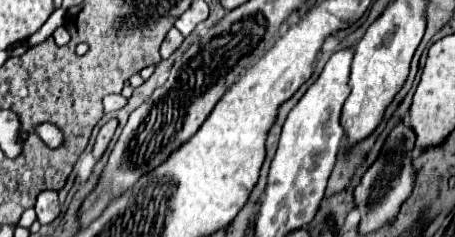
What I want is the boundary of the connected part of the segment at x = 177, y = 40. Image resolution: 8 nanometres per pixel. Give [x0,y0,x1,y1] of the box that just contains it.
[161,26,183,58]

